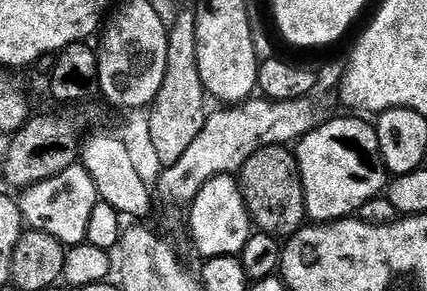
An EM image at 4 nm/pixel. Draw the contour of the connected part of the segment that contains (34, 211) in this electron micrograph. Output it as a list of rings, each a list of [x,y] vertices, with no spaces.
[[[75,164],[64,168],[64,172],[48,180],[25,187],[21,194],[22,198],[17,199],[17,204],[22,213],[23,223],[29,229],[44,232],[67,248],[86,242],[88,220],[92,218],[92,208],[96,208],[100,199],[96,184],[85,166]]]

